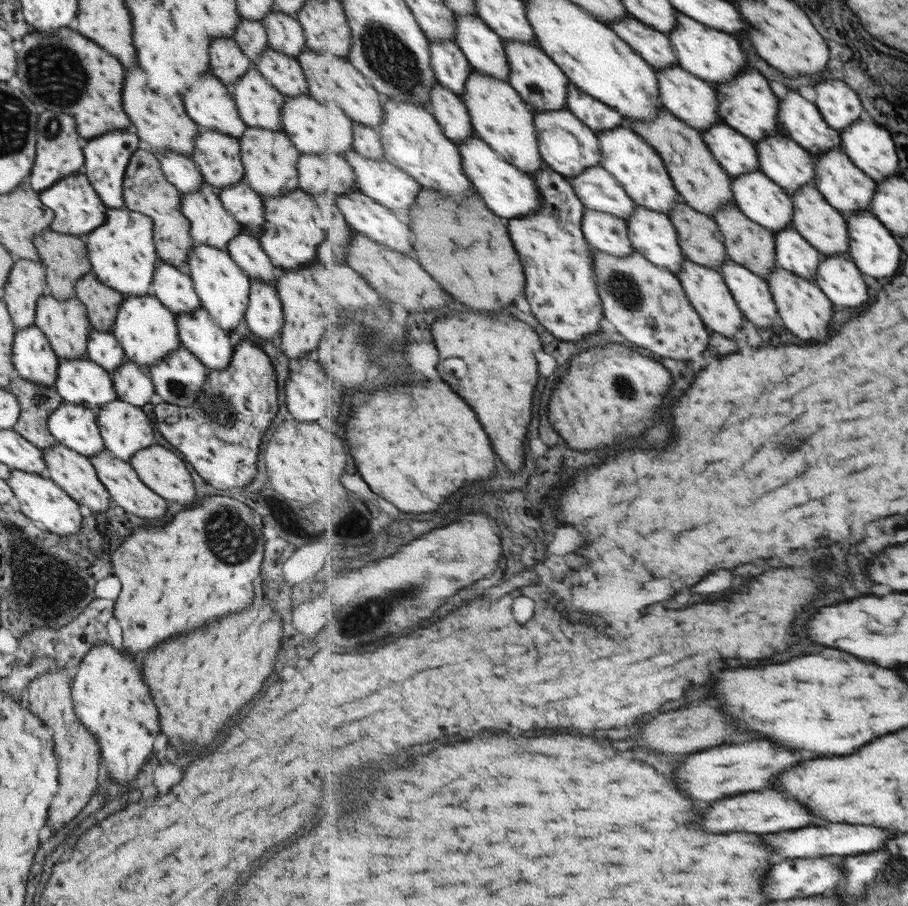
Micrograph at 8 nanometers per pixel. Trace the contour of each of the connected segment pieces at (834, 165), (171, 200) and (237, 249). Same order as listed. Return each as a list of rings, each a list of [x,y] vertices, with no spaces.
[[[833,148],[815,158],[817,158],[817,188],[821,190],[821,194],[825,194],[824,197],[834,207],[837,207],[837,210],[840,210],[845,216],[851,216],[857,210],[871,210],[871,202],[877,192],[878,182],[867,176],[863,170],[859,170],[844,150]]]
[[[136,148],[129,157],[122,181],[125,208],[144,214],[152,220],[152,241],[159,260],[184,271],[189,251],[194,246],[189,236],[190,226],[180,211],[181,194],[165,180],[156,154]]]
[[[241,226],[239,234],[226,242],[225,251],[249,278],[275,286],[273,265],[247,227]]]

